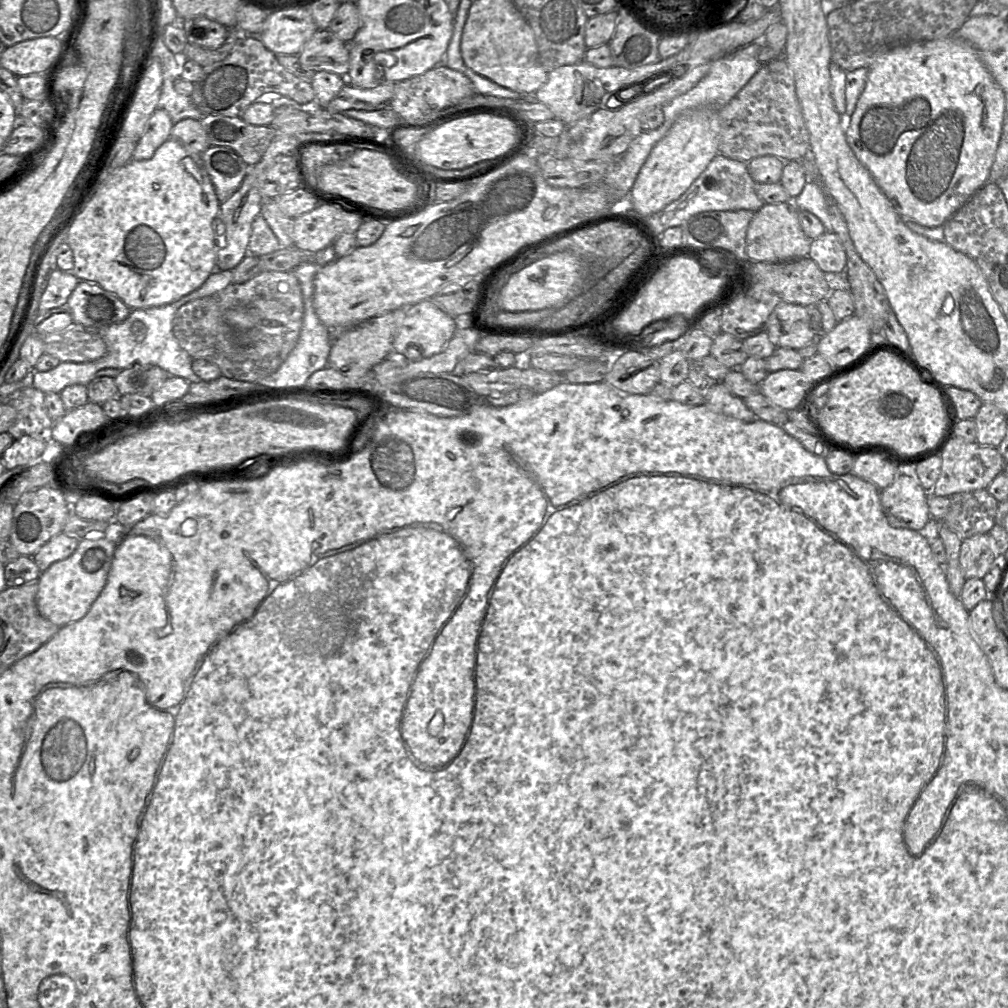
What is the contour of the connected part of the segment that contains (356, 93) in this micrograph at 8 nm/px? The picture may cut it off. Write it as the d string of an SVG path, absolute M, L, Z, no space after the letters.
M346 84L325 107L329 112L344 113L347 110L375 111L389 106L394 84L383 84L373 89L363 89Z

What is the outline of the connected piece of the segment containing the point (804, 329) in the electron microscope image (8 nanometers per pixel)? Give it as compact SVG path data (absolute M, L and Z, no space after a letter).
M794 303L778 304L768 317L766 333L776 347L798 350L817 339L808 308Z

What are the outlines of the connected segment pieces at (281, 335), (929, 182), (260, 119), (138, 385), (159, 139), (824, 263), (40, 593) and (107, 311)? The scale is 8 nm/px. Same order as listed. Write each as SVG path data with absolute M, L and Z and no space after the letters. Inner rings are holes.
M261 271L251 279L242 283L231 283L223 290L210 296L192 300L182 305L173 319L173 334L179 345L191 356L192 359L203 358L217 365L221 375L243 382L256 382L276 372L294 349L300 336L304 317L304 302L301 285L293 271ZM234 307L246 307L257 311L257 323L245 334L240 334L243 345L249 357L242 361L233 361L216 349L216 337L218 333L234 334L233 330L225 324L223 314Z
M950 35L931 41L901 44L883 51L868 69L865 87L858 98L845 135L855 156L870 172L900 216L907 216L925 227L943 226L988 181L990 168L1002 135L1005 108L1004 91L985 67L975 47L965 39Z
M266 94L253 102L241 115L241 118L252 125L270 125L275 117L275 111L280 106L287 105L296 109L310 106L301 106L291 98L281 95Z
M134 364L121 370L114 379L120 396L140 394L150 397L169 377L171 375L159 366Z
M157 108L150 116L142 136L136 143L132 159L150 159L155 151L171 137L173 125L169 114Z
M826 231L811 241L808 255L829 278L843 276L846 270L846 252L838 236Z
M92 535L79 540L75 551L67 558L52 563L38 578L36 604L40 614L58 627L80 620L105 586L117 536Z
M79 281L67 305L75 324L104 327L125 320L130 309L117 295L103 289L97 282Z

